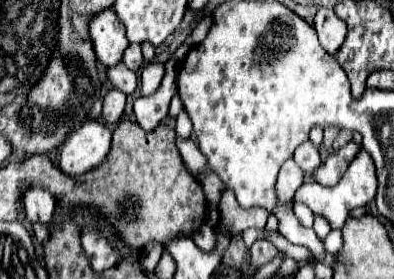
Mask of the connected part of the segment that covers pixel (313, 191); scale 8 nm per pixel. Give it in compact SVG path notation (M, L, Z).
M362 149L356 155L356 159L350 163L348 171L344 173L344 177L340 179L338 185L334 185L334 187L322 187L322 185L318 185L314 181L308 181L302 187L298 187L298 191L294 193L294 201L300 201L300 203L308 205L314 213L324 215L330 221L332 229L340 229L352 209L364 207L364 205L368 205L376 197L376 187L378 187L378 181L376 181L374 163L372 163L370 155Z

